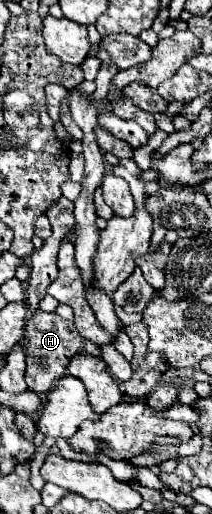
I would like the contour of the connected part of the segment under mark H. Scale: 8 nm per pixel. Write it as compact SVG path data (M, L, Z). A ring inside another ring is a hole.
M39 310L37 314L33 314L27 320L25 332L27 332L27 348L25 348L27 372L25 372L25 380L27 380L29 390L43 396L43 394L51 392L51 388L55 386L55 382L59 382L59 378L65 376L67 362L75 354L87 354L87 348L85 348L87 340L79 332L75 332L73 322L63 320L55 312L49 314L49 312L43 312L43 310Z

